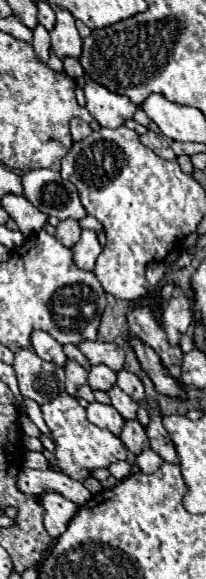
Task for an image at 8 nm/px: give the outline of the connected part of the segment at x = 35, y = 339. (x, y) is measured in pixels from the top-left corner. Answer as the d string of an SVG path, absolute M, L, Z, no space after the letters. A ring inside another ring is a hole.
M36 330L32 332L32 348L36 350L36 354L42 358L42 360L48 360L48 362L54 362L58 366L64 366L66 364L66 354L62 352L62 346L52 338L48 336L46 332L42 330Z

